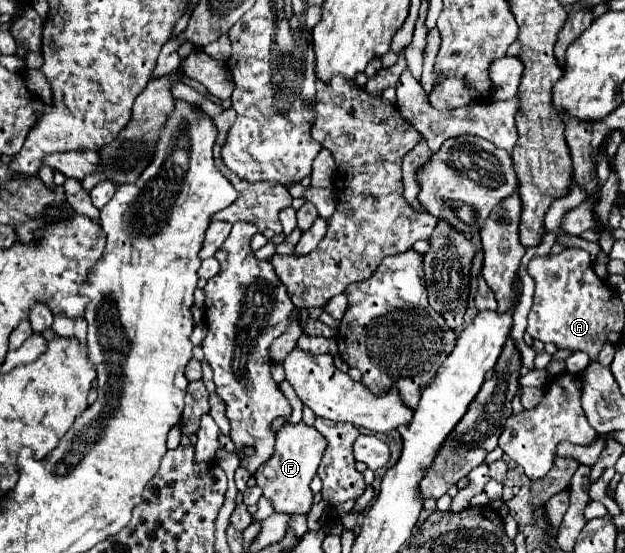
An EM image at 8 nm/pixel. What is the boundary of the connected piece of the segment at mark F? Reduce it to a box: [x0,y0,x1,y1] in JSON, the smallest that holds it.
[254,421,326,537]

